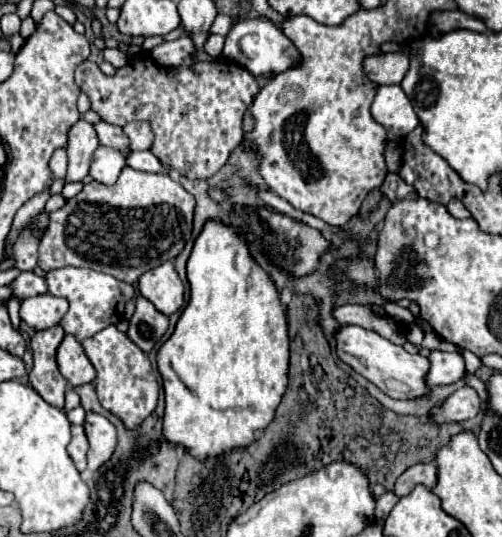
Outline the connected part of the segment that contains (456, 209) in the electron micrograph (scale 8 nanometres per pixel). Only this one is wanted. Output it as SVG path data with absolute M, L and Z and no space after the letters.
M451 199L451 201L447 203L447 209L449 209L449 213L451 213L453 217L457 217L457 219L471 217L471 213L465 209L465 205L463 205L459 199Z

